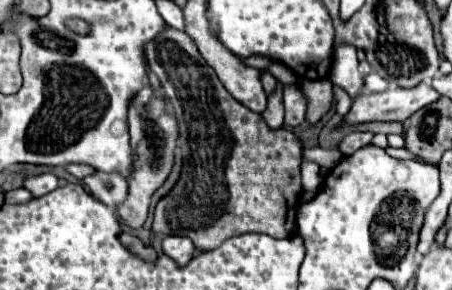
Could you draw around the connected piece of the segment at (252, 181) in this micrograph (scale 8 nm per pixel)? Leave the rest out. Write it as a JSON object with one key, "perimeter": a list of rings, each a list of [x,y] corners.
{"perimeter":[[[170,28],[166,34],[160,34],[154,42],[150,42],[150,46],[146,46],[146,56],[148,56],[148,62],[150,62],[150,68],[152,72],[160,78],[160,84],[164,88],[164,94],[166,98],[170,100],[174,112],[176,112],[176,120],[178,120],[178,150],[180,150],[180,156],[182,156],[182,172],[180,172],[180,178],[178,182],[174,184],[174,188],[158,200],[156,208],[154,208],[154,222],[152,222],[152,230],[154,232],[160,232],[160,234],[178,234],[178,236],[188,236],[194,246],[198,250],[214,250],[218,248],[224,240],[232,238],[232,236],[240,236],[240,234],[246,234],[246,232],[262,232],[262,234],[268,234],[272,238],[286,238],[290,232],[292,232],[292,226],[294,226],[294,220],[296,220],[296,206],[298,206],[298,190],[302,188],[300,186],[300,150],[302,150],[302,144],[300,140],[290,132],[290,130],[284,130],[284,128],[278,128],[278,130],[272,130],[268,128],[268,124],[264,122],[264,118],[252,110],[248,110],[244,104],[240,104],[236,98],[232,98],[228,94],[228,90],[222,86],[222,82],[218,80],[218,76],[214,74],[214,70],[204,62],[202,54],[198,52],[194,40],[188,38],[186,32],[180,32],[180,30],[174,30]]]}

